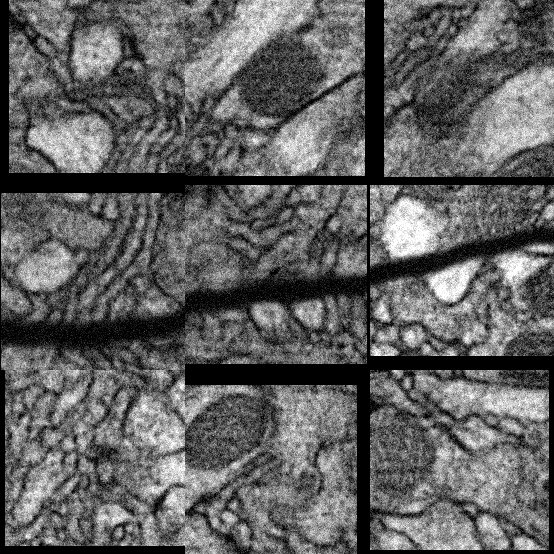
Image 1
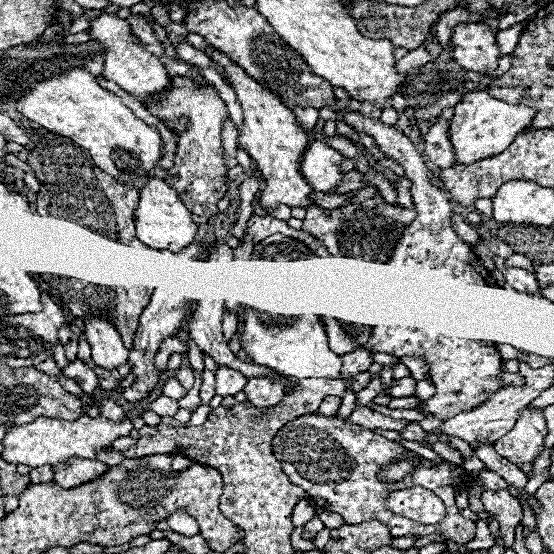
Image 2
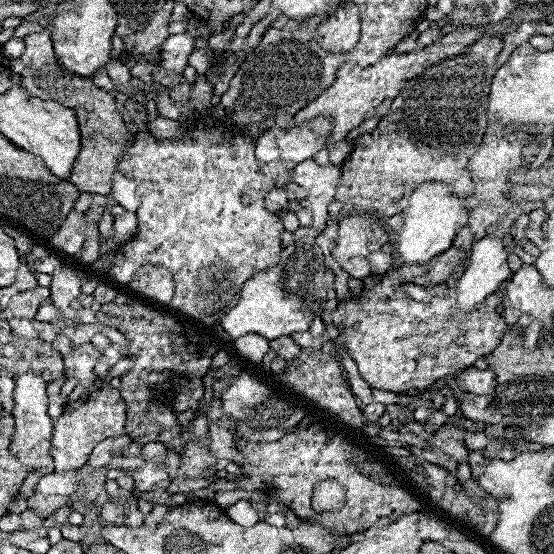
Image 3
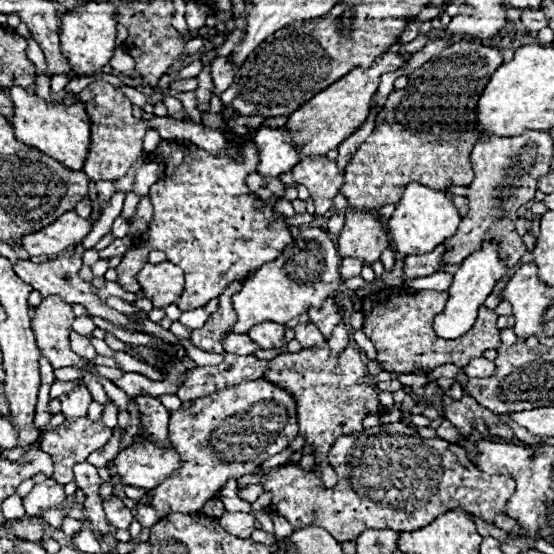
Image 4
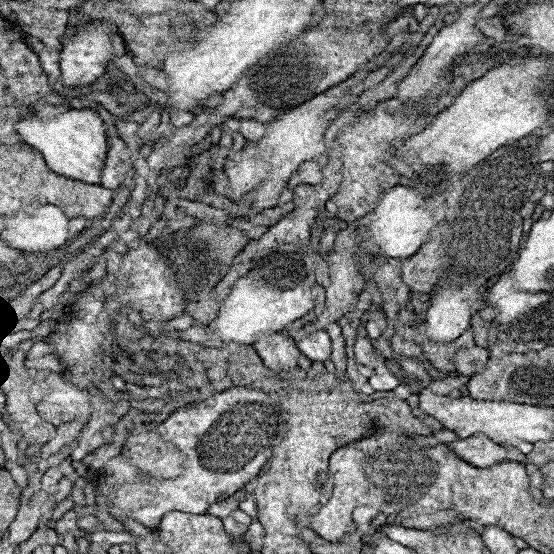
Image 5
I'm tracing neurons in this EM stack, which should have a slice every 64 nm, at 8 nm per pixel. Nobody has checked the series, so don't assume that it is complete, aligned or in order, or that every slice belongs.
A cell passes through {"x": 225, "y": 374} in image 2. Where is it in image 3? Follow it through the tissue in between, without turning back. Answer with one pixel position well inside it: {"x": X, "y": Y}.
{"x": 285, "y": 347}

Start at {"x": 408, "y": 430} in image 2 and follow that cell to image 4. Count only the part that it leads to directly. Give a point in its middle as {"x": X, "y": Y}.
{"x": 100, "y": 459}

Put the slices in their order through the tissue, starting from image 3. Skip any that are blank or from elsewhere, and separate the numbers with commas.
3, 4, 1, 5, 2

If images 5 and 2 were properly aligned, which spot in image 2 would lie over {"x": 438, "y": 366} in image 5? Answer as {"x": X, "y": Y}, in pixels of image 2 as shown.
{"x": 111, "y": 389}

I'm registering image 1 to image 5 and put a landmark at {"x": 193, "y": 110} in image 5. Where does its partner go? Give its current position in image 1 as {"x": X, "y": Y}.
{"x": 189, "y": 118}

